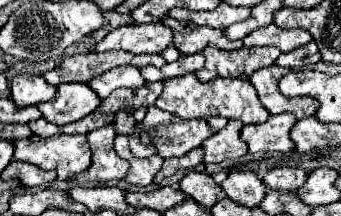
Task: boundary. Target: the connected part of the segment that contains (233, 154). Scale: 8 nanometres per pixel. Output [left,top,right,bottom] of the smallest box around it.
[203,119,247,163]

